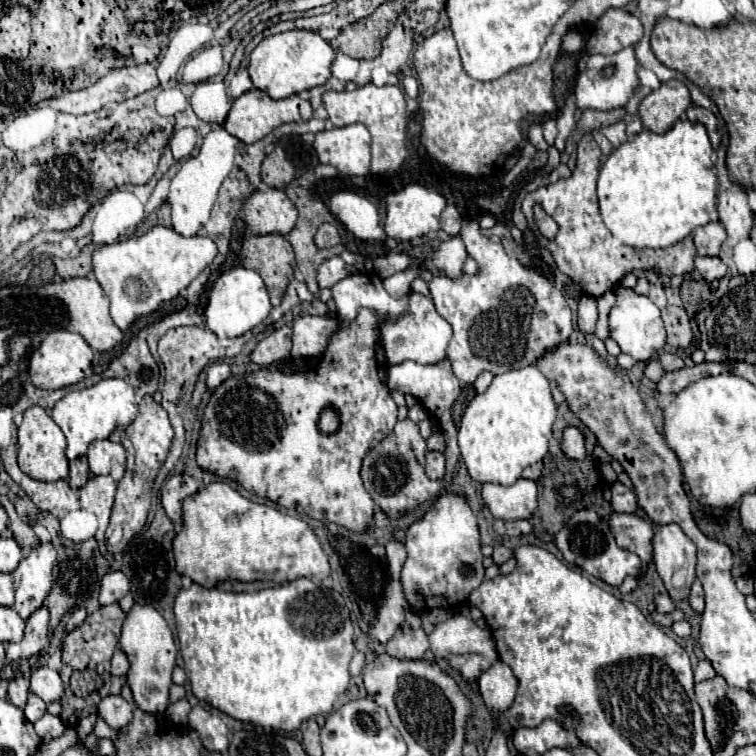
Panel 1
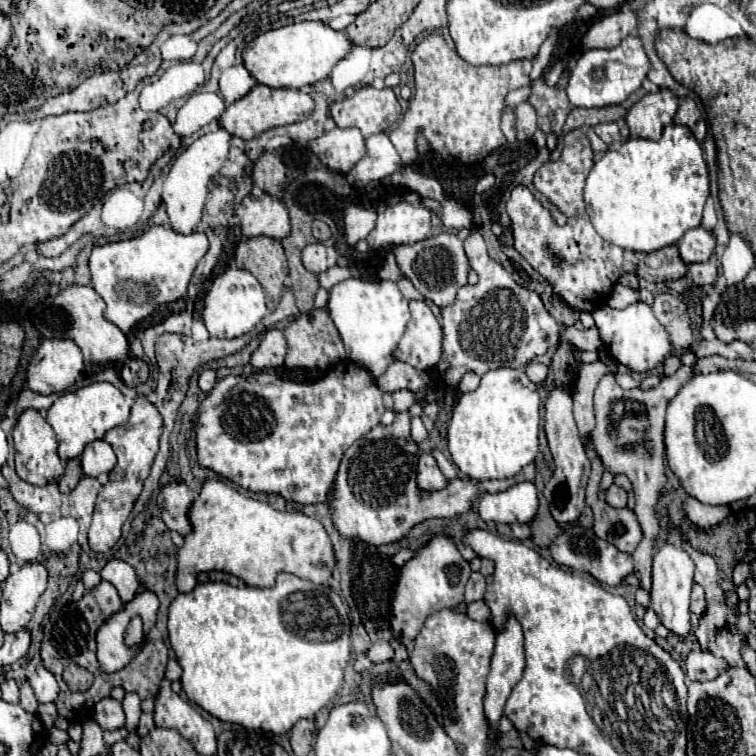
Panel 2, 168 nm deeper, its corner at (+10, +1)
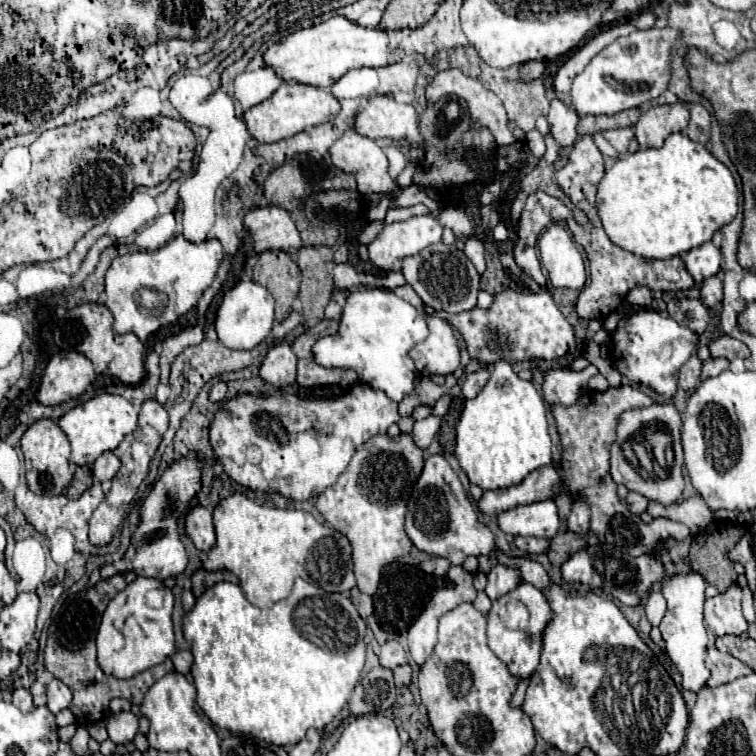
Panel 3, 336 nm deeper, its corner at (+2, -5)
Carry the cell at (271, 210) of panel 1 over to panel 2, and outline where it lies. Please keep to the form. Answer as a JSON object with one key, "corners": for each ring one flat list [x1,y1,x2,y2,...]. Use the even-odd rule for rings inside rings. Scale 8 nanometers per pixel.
{"corners":[[246,196,236,208,236,216,240,218,242,234,248,238,268,236,274,240,282,240,290,234,290,218,284,204,270,196]]}

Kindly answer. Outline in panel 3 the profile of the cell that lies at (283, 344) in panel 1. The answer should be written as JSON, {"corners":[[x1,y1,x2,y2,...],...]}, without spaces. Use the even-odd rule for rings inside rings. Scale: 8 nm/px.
{"corners":[[282,342,268,350,260,366,260,378,276,388,284,388,296,382,296,354,292,352,290,344]]}

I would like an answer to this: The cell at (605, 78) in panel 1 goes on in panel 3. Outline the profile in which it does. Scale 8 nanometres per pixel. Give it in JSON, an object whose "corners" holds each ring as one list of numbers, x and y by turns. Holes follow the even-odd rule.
{"corners":[[650,28,650,30,634,30,628,36,622,36,618,40,614,40,610,46,606,46,604,50,600,50,584,68,582,74,578,74,574,78,570,96,572,96,572,104,578,112,578,116,598,116,598,114,616,114,628,108,636,108,642,102,648,102,652,98,658,98,670,80,670,50,672,44,676,40,678,32,672,28]]}

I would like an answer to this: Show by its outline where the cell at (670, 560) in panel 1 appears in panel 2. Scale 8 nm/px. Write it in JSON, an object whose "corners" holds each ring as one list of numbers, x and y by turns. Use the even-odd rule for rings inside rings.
{"corners":[[666,544,654,554,654,566,652,566,652,610,660,618,660,624,664,624,674,636,680,640,688,638,692,632,690,626,690,592,694,586,694,562,690,554,676,544]]}

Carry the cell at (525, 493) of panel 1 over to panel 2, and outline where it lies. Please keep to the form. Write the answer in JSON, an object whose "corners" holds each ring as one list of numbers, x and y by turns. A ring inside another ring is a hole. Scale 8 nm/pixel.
{"corners":[[520,482,498,494,480,496,480,518,494,524,530,524,538,512,538,492,532,482]]}

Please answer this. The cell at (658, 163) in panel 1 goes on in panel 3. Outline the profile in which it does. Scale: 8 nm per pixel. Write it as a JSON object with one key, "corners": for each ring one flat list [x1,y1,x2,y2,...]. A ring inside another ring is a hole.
{"corners":[[670,134,662,148,638,150,618,158,616,164,606,170,598,184,596,210,606,236,622,250,642,258,672,258,712,240,712,234,736,216,738,198,739,191,730,170,718,162,704,144,690,140,686,134]]}

